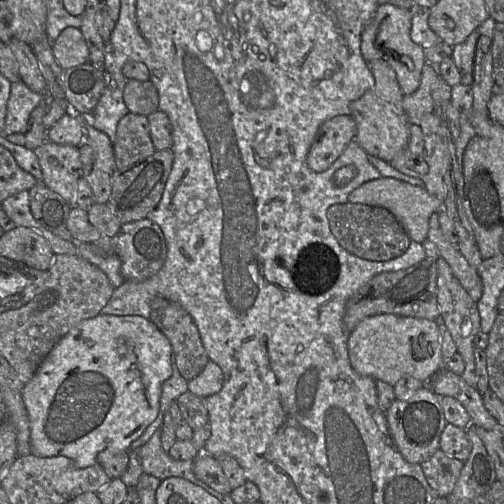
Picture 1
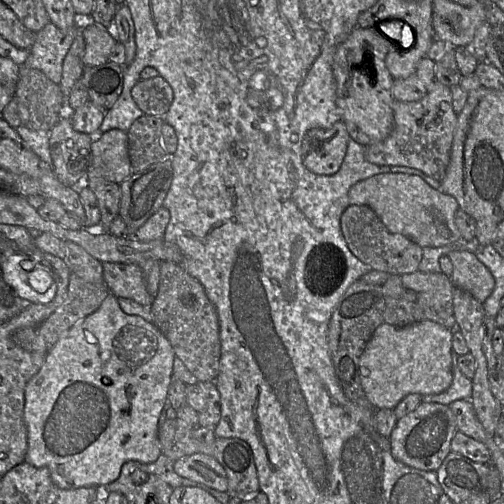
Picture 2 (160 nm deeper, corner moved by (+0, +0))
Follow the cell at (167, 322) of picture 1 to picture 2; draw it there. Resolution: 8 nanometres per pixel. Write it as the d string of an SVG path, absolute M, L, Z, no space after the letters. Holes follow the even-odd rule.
M171 261L159 263L159 290L150 305L153 323L170 342L175 356L199 382L215 381L221 357L216 308L207 297L203 285L180 265Z

